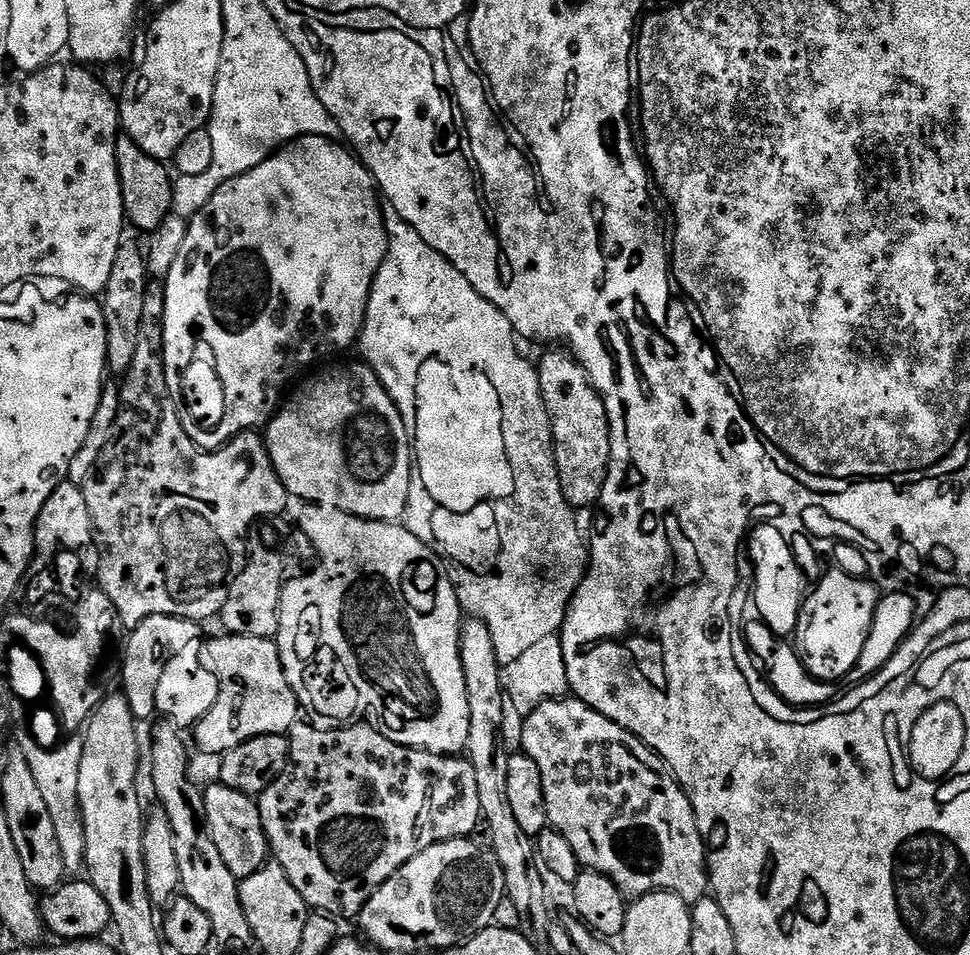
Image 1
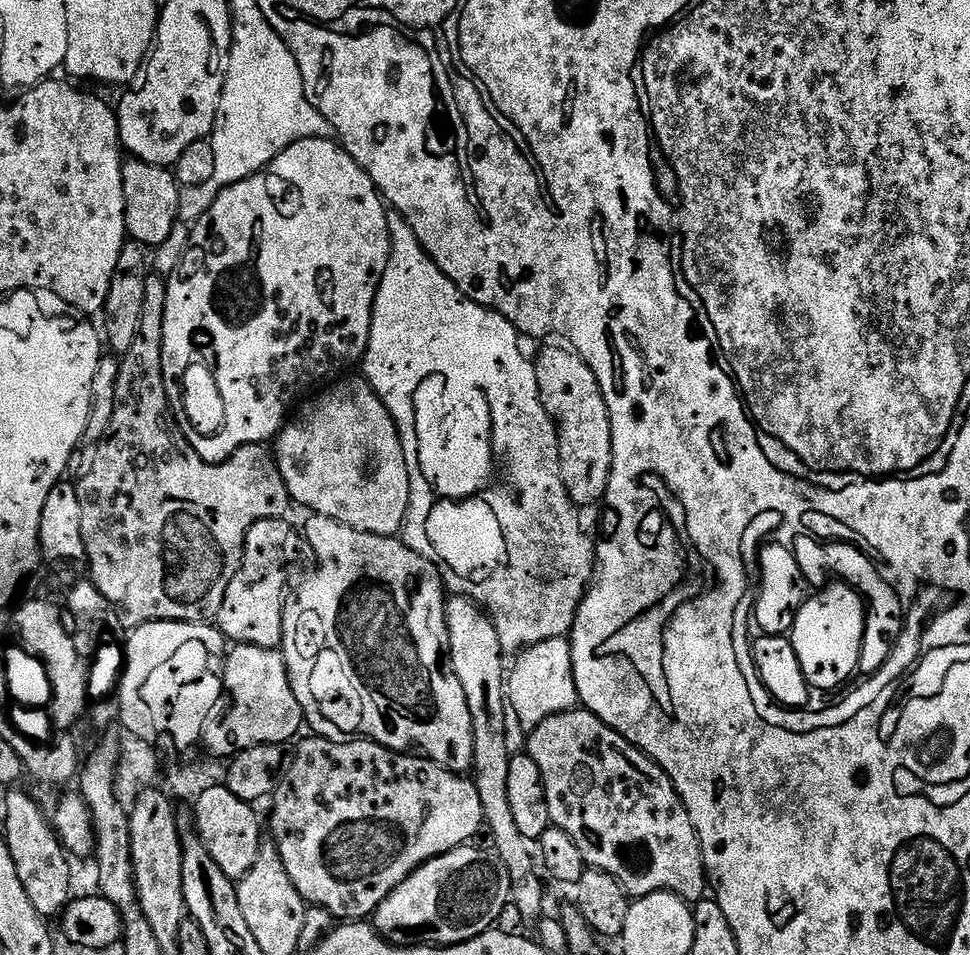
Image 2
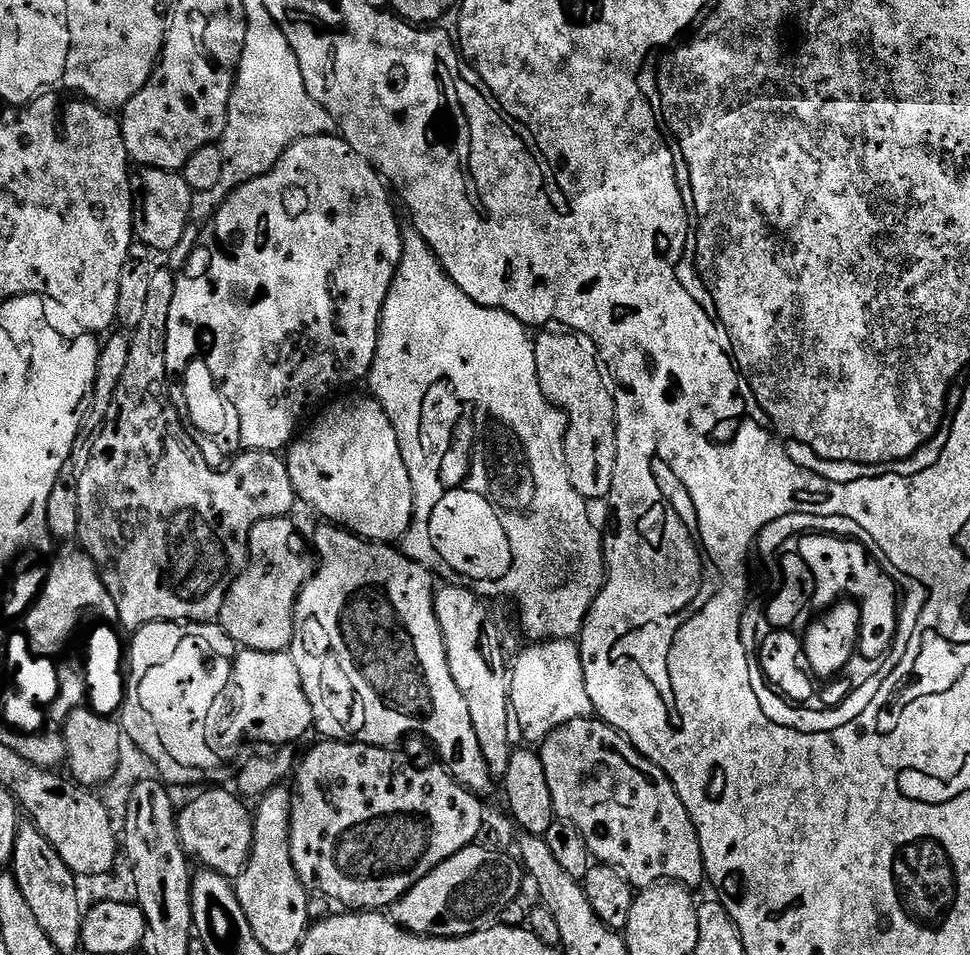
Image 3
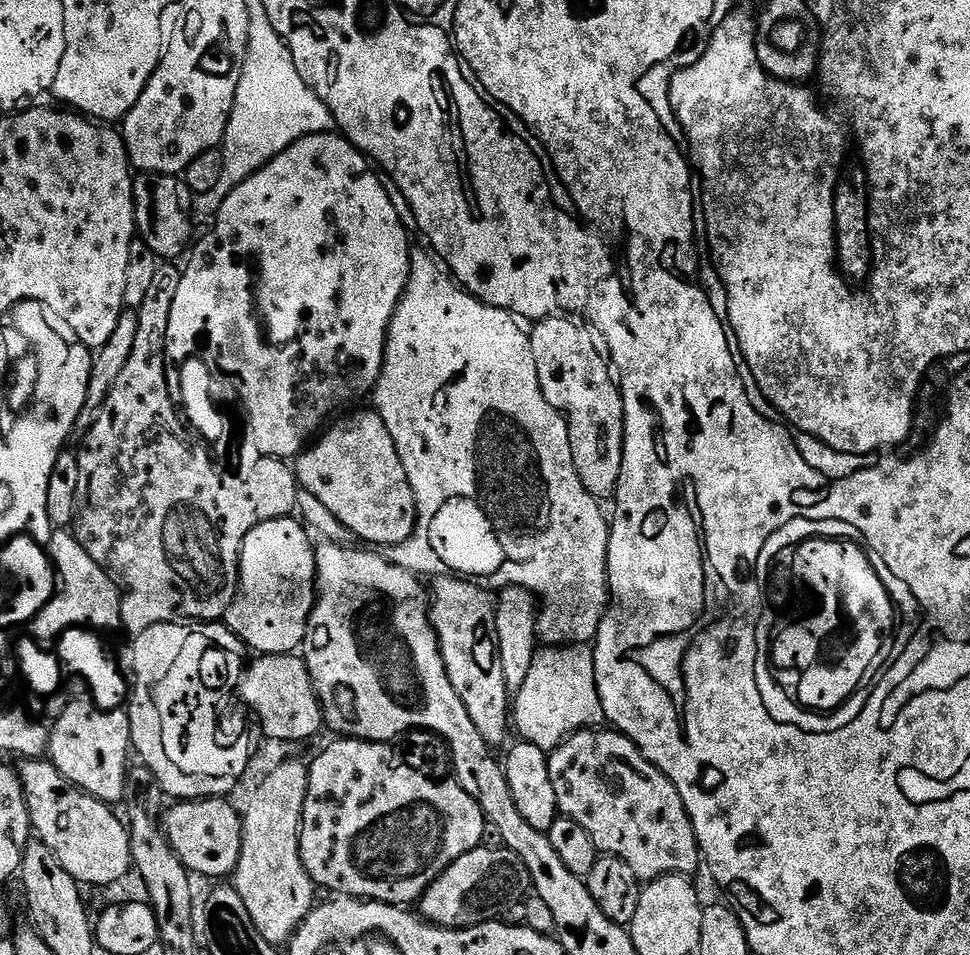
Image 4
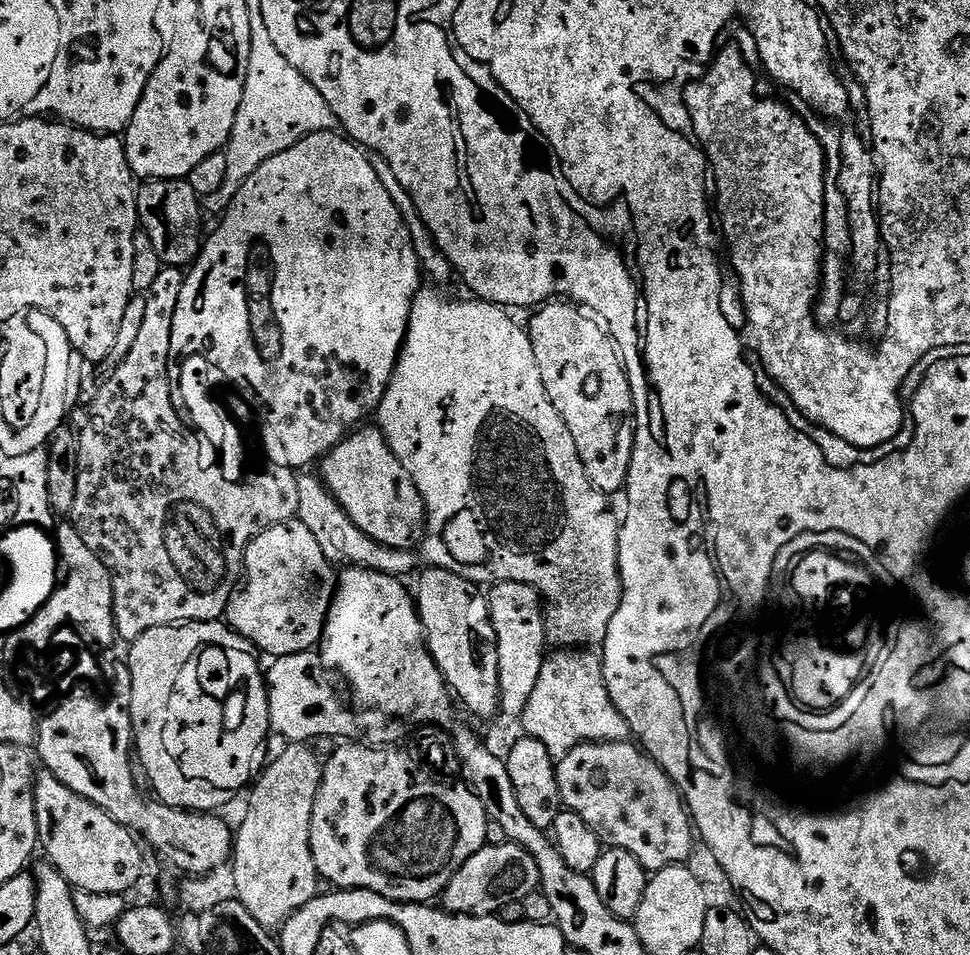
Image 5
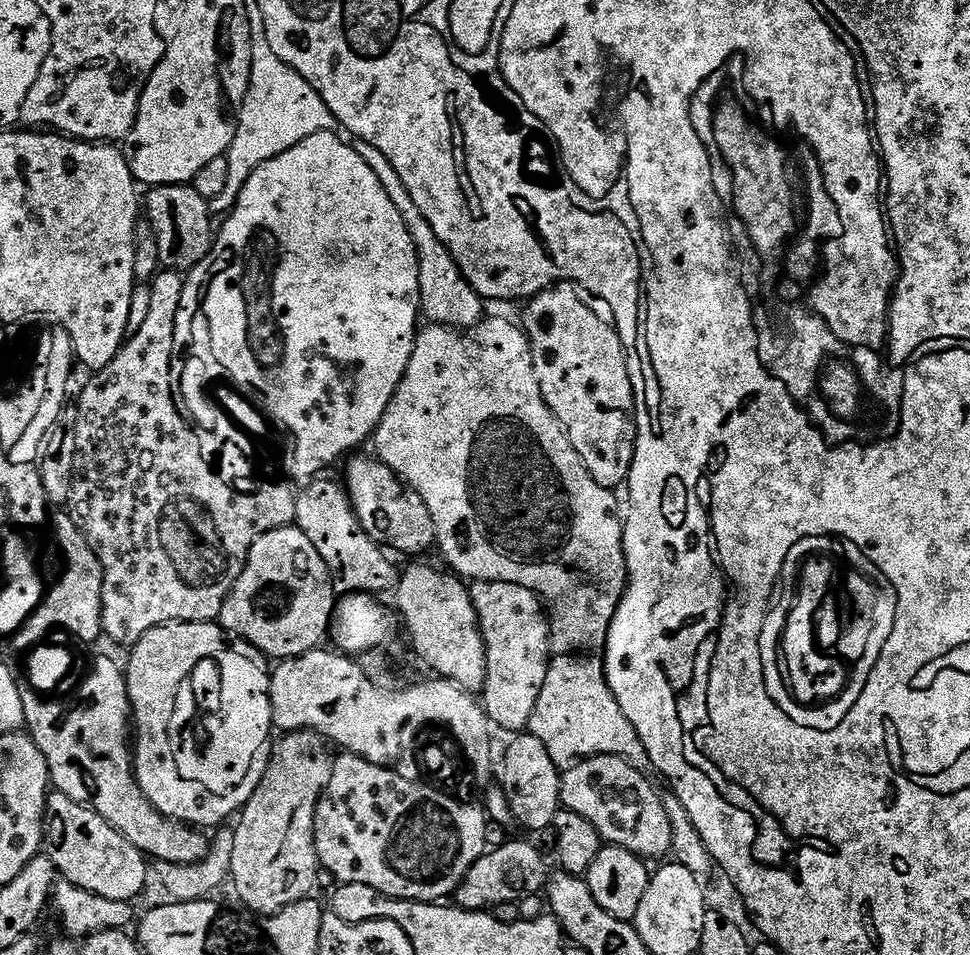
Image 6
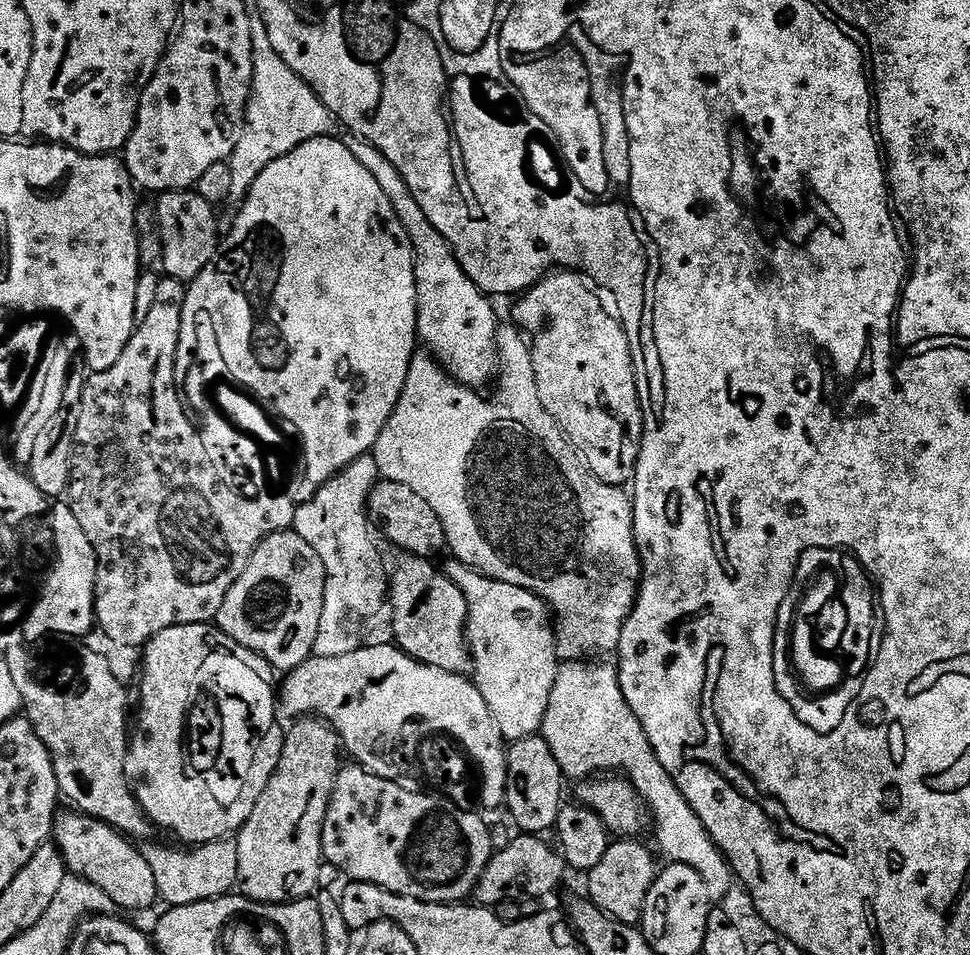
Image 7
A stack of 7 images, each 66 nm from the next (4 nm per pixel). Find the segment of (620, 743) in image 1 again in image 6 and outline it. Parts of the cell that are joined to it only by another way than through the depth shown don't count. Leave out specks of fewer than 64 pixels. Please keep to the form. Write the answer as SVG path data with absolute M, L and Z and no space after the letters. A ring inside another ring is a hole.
M590 756L573 764L560 777L560 802L567 811L582 814L594 830L598 830L601 841L613 848L625 848L645 862L653 862L672 848L672 816L664 805L656 788L644 777L645 773L620 756Z

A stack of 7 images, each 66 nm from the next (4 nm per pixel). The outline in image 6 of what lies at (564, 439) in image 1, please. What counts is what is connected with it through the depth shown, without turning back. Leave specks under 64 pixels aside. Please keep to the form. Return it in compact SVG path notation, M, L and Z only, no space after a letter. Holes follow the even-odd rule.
M553 286L547 288L545 292L539 292L537 296L533 296L531 300L527 301L525 308L528 309L524 312L522 327L524 335L528 337L528 343L532 345L532 361L538 378L538 386L542 390L542 398L548 403L552 413L556 415L556 420L564 428L564 433L570 438L574 450L578 450L578 454L582 458L586 470L594 478L594 482L598 482L598 486L603 488L616 490L619 489L619 484L621 487L627 481L632 469L632 459L636 449L636 399L634 398L634 390L628 373L628 360L624 357L624 347L620 341L620 335L617 334L615 327L607 319L604 319L605 321L600 320L599 314L594 309L588 308L587 302L579 294L581 295L572 286Z

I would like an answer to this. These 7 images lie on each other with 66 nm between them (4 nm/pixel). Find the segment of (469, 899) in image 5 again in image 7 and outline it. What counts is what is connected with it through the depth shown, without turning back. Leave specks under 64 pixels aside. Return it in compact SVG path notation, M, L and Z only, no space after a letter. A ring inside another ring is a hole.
M522 834L506 850L495 853L484 876L476 885L475 899L481 905L493 906L503 900L540 900L548 896L564 880L566 865L563 855L536 834Z

